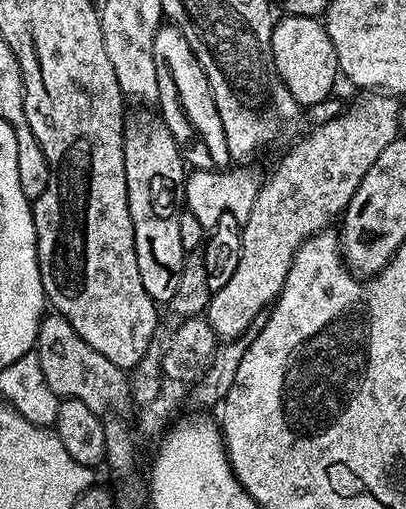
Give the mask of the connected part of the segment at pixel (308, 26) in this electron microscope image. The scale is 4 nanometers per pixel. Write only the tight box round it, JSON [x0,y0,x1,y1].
[271,16,340,108]

